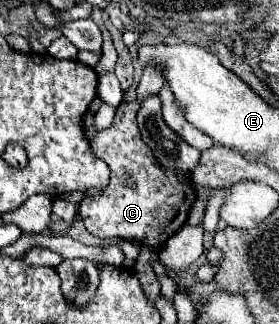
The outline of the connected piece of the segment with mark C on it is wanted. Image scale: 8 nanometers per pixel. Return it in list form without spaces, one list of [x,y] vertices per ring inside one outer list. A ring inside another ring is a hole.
[[[138,102],[120,104],[114,124],[90,140],[94,156],[102,158],[110,168],[110,182],[100,198],[78,204],[78,214],[88,232],[98,238],[128,238],[150,248],[160,248],[186,224],[194,202],[194,190],[190,182],[178,182],[172,170],[162,168],[142,142],[136,126],[138,108]]]

